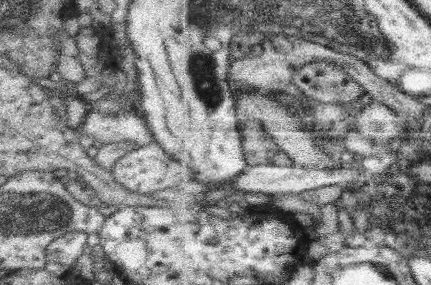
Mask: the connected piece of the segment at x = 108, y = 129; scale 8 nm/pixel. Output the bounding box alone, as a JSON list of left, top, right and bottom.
[79,111,155,147]

